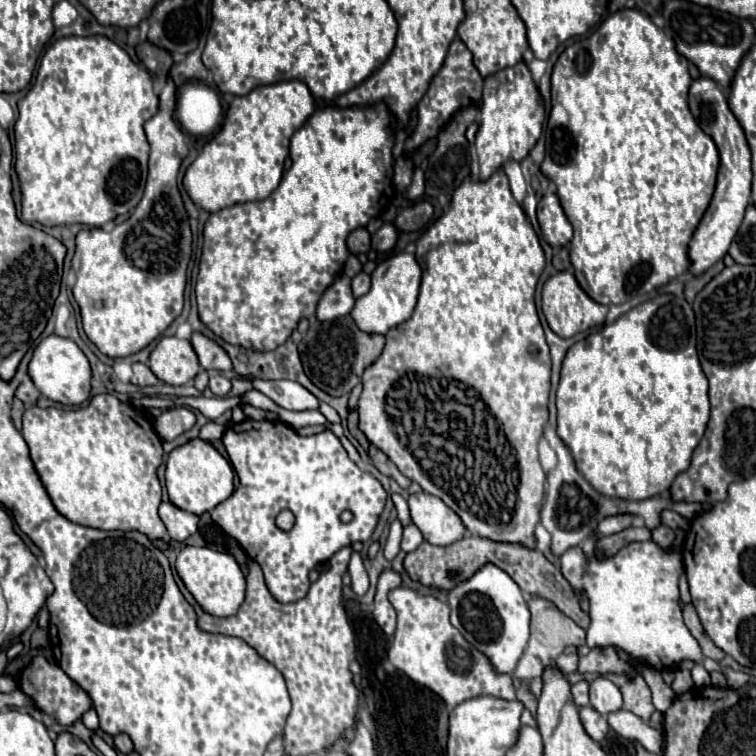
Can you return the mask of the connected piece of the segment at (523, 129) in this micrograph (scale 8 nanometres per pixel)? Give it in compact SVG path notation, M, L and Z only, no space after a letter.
M525 61L507 67L485 79L483 85L483 107L481 125L477 131L477 155L481 167L481 181L487 181L507 161L523 161L529 149L541 135L543 125L543 103L539 91L533 85L531 73Z

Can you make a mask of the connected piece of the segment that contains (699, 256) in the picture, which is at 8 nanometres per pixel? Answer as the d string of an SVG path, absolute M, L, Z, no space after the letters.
M699 77L691 83L689 109L695 115L697 125L715 141L715 145L719 149L719 157L721 157L717 189L713 193L709 209L705 211L705 215L689 243L689 257L693 261L689 271L695 275L701 275L703 271L707 271L713 263L717 263L727 253L735 233L739 231L739 225L743 221L745 209L751 199L751 151L747 147L743 127L739 125L735 115L731 115L729 103L713 79Z

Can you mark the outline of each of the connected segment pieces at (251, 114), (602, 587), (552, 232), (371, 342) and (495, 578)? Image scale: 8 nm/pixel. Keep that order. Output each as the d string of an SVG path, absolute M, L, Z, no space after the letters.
M283 81L259 85L243 97L229 103L219 133L203 147L183 177L183 185L195 205L209 213L221 211L235 203L259 201L271 195L281 181L283 165L289 155L293 133L315 111L315 99L301 81Z
M635 541L609 559L585 561L581 549L573 547L561 555L561 573L575 591L583 589L589 597L589 647L615 645L655 669L677 669L683 659L701 663L701 649L681 615L677 581L683 573L683 559L679 553L667 553L653 541Z
M545 195L537 205L537 221L541 227L541 237L551 247L565 247L571 237L573 229L559 205L557 195Z
M345 315L333 321L311 323L309 331L299 343L299 353L301 353L301 361L307 377L325 393L339 397L339 395L351 393L351 389L359 383L363 369L379 357L379 353L383 351L383 345L385 345L383 335L369 335L361 331L351 319L351 315Z
M489 563L469 581L449 591L447 599L451 607L451 625L491 661L497 673L511 675L529 639L529 609L517 583L505 571Z

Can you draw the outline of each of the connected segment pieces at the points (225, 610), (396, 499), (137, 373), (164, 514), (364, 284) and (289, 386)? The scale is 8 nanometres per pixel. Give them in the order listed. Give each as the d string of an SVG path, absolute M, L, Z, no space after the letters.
M185 547L177 557L175 569L205 613L215 617L229 617L235 615L235 611L241 607L247 581L237 559L231 553L213 551L209 547Z
M391 493L391 501L393 501L395 509L397 509L397 515L399 515L401 523L403 523L403 525L411 523L411 519L409 519L409 507L407 507L407 501L405 501L399 493Z
M133 363L133 379L131 379L133 385L157 385L159 379L153 375L153 371L145 365L145 363Z
M171 501L161 503L159 517L163 519L171 539L175 539L175 541L185 541L189 535L193 535L197 531L199 515L183 511L183 509L175 507Z
M359 273L359 275L353 277L351 287L353 287L353 295L355 295L355 297L361 297L361 295L365 295L365 293L369 291L369 287L371 287L371 277L369 277L367 273Z
M251 377L251 383L257 391L261 391L269 399L273 399L279 407L289 411L317 409L319 405L317 397L297 381L267 381L259 377Z

